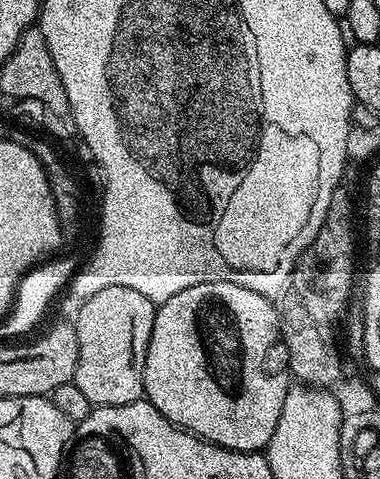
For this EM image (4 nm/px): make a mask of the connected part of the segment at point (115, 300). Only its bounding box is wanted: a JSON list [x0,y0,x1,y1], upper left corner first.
[73,287,156,407]

